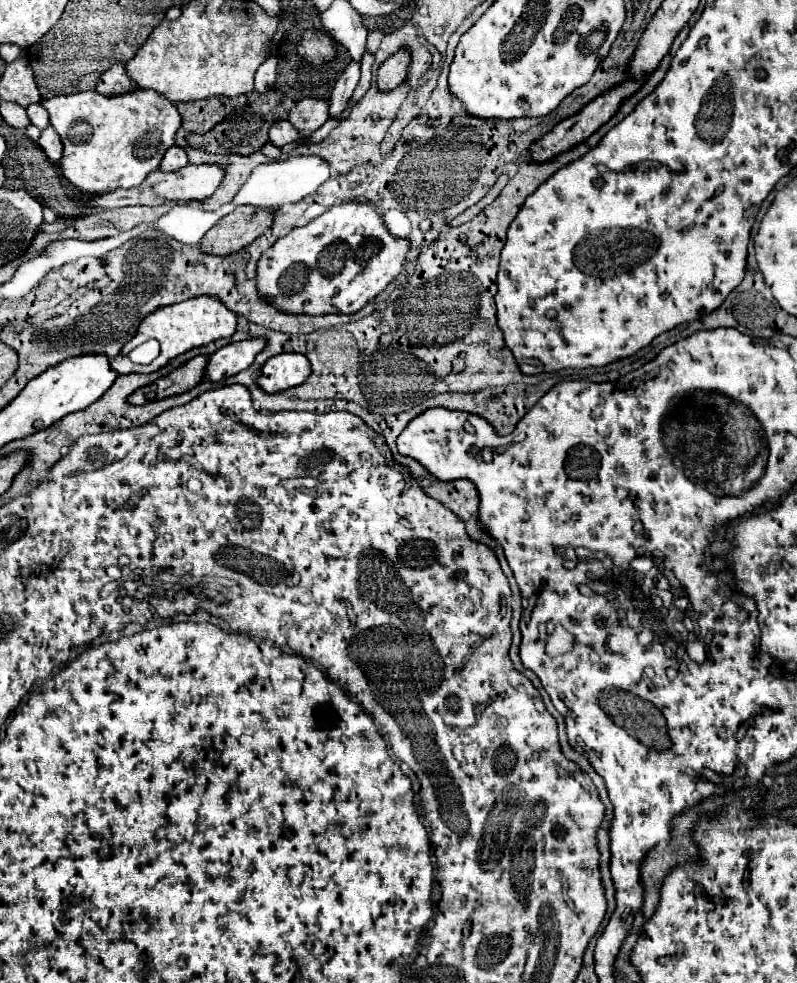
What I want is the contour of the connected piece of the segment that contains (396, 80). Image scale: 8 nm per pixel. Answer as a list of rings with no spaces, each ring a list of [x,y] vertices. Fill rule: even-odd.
[[[400,48],[400,52],[394,52],[380,68],[378,68],[378,88],[380,90],[392,90],[396,88],[408,74],[410,58],[406,48]]]

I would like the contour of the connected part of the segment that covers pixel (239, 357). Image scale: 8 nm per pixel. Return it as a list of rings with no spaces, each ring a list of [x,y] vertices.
[[[248,338],[220,348],[216,354],[210,356],[210,362],[206,366],[206,378],[218,382],[222,378],[246,370],[254,362],[254,358],[262,352],[262,348],[264,348],[262,338]]]

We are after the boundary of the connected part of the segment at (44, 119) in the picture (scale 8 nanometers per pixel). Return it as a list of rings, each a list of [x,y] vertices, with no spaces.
[[[30,104],[30,106],[26,108],[26,114],[28,114],[30,122],[32,122],[34,126],[38,126],[40,130],[44,130],[44,128],[48,126],[48,112],[46,112],[40,104]]]

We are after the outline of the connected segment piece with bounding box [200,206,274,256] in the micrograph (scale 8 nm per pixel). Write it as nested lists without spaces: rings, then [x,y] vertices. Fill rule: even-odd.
[[[240,206],[228,216],[224,216],[200,242],[200,248],[208,254],[232,254],[262,236],[264,230],[272,226],[274,212],[264,212],[262,208]]]

